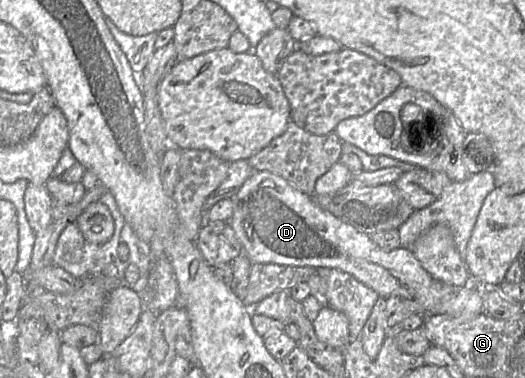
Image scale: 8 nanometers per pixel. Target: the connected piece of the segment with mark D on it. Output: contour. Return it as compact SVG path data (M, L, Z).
M267 171L255 172L231 198L233 214L229 224L242 245L242 252L252 264L277 264L298 267L334 268L353 275L373 289L380 297L401 296L414 299L418 294L427 294L432 276L422 267L408 248L384 251L371 237L343 222L322 209L310 195L306 195L285 179Z

